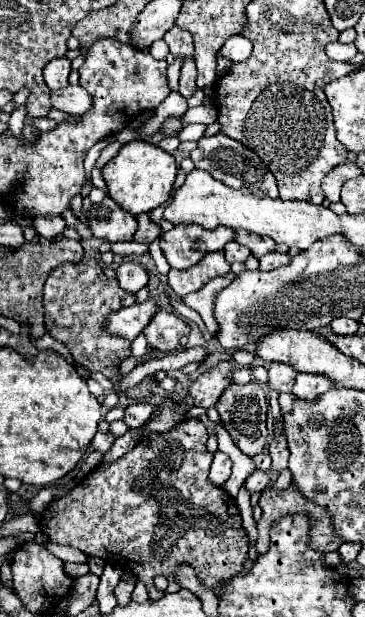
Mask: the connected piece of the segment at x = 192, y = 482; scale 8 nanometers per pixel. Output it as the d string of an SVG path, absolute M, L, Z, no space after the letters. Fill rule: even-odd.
M187 420L185 424L179 424L179 428L169 432L169 436L153 436L153 440L137 444L117 462L97 466L85 476L85 480L79 482L79 486L71 490L71 494L49 504L49 508L39 516L41 530L55 544L79 548L87 556L97 556L105 562L113 562L113 566L121 570L129 570L133 576L143 580L149 590L149 598L153 600L159 598L159 592L153 586L153 578L159 574L165 574L169 580L167 592L179 590L173 570L181 564L193 566L197 578L209 590L217 588L223 580L229 580L241 572L241 566L247 558L247 540L235 500L227 492L221 492L219 498L217 494L213 494L213 484L207 478L213 460L213 454L209 454L205 448L207 438L209 434L201 420Z

